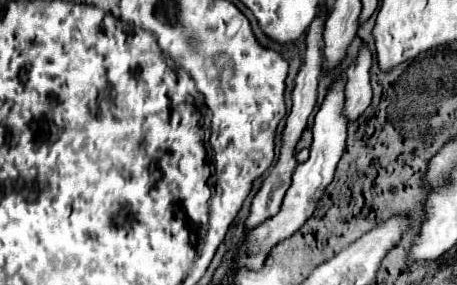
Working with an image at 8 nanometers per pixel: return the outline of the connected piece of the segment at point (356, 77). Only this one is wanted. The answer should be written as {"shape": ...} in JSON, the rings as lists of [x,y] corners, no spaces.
{"shape":[[[361,47],[359,57],[347,69],[347,83],[345,83],[345,117],[347,123],[361,117],[361,113],[369,107],[371,101],[371,85],[369,85],[369,67],[371,67],[371,53],[367,47]]]}

